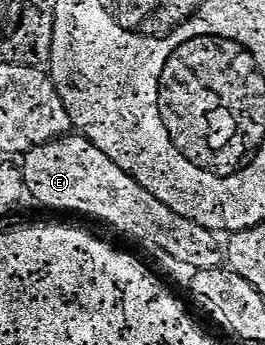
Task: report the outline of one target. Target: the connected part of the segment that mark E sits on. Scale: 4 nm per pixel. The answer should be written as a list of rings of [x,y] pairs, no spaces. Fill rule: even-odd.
[[[69,134],[60,137],[59,140],[51,140],[37,148],[32,148],[23,153],[22,169],[25,176],[27,195],[44,208],[57,208],[60,212],[81,212],[84,216],[93,216],[96,220],[105,220],[112,228],[133,236],[140,244],[148,248],[157,248],[165,252],[172,260],[185,264],[188,270],[199,270],[202,268],[218,268],[222,264],[222,244],[218,241],[217,233],[211,232],[208,228],[198,226],[198,222],[190,222],[190,218],[182,218],[170,210],[154,194],[147,192],[143,186],[136,181],[126,170],[122,170],[102,150],[98,150],[90,143],[85,136]]]

